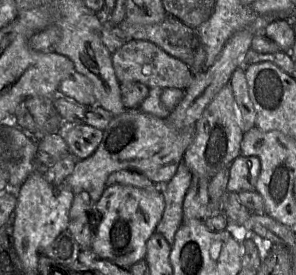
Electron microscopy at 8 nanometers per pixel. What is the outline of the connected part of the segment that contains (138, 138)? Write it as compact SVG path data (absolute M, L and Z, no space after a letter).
M127 108L123 113L114 115L103 131L103 139L96 151L90 157L76 162L66 183L74 194L87 192L93 204L99 201L106 189L108 176L118 170L136 171L154 183L166 184L176 174L194 138L195 127L177 130L166 119L148 114L140 108Z

